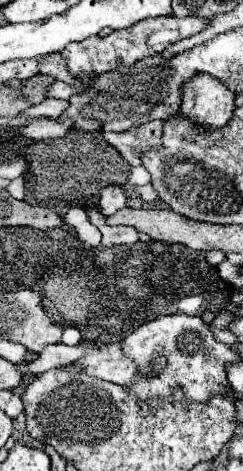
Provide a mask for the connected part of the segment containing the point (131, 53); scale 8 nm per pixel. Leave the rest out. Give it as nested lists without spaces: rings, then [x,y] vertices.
[[[169,16],[169,18],[147,18],[127,30],[115,30],[111,32],[109,36],[101,38],[101,36],[91,36],[83,42],[73,42],[69,44],[61,54],[65,56],[67,60],[67,66],[69,66],[69,72],[73,76],[79,76],[79,74],[85,74],[85,72],[95,72],[95,74],[103,74],[103,72],[109,72],[109,70],[115,70],[119,66],[131,66],[135,64],[137,60],[141,58],[147,58],[147,56],[153,56],[157,52],[161,52],[163,48],[187,38],[187,36],[193,36],[195,32],[201,32],[203,30],[203,24],[207,24],[209,18],[199,18],[199,16],[187,16],[187,18],[175,18],[175,16]]]

